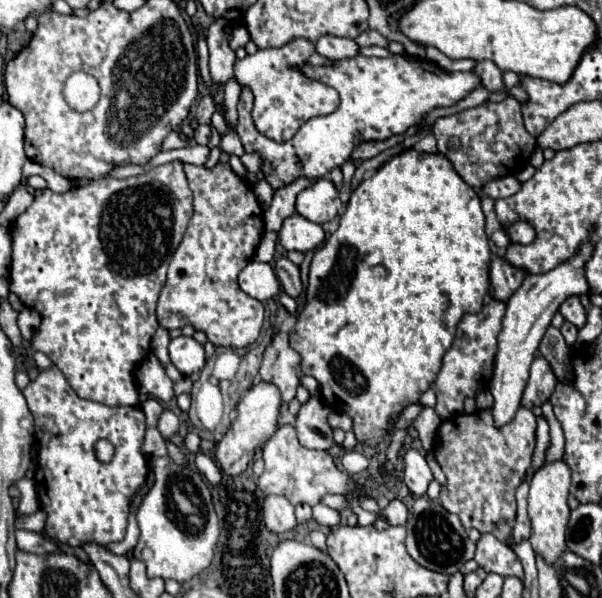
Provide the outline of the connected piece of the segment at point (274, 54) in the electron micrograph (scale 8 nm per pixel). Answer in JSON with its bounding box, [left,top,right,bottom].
[234,38,340,142]

